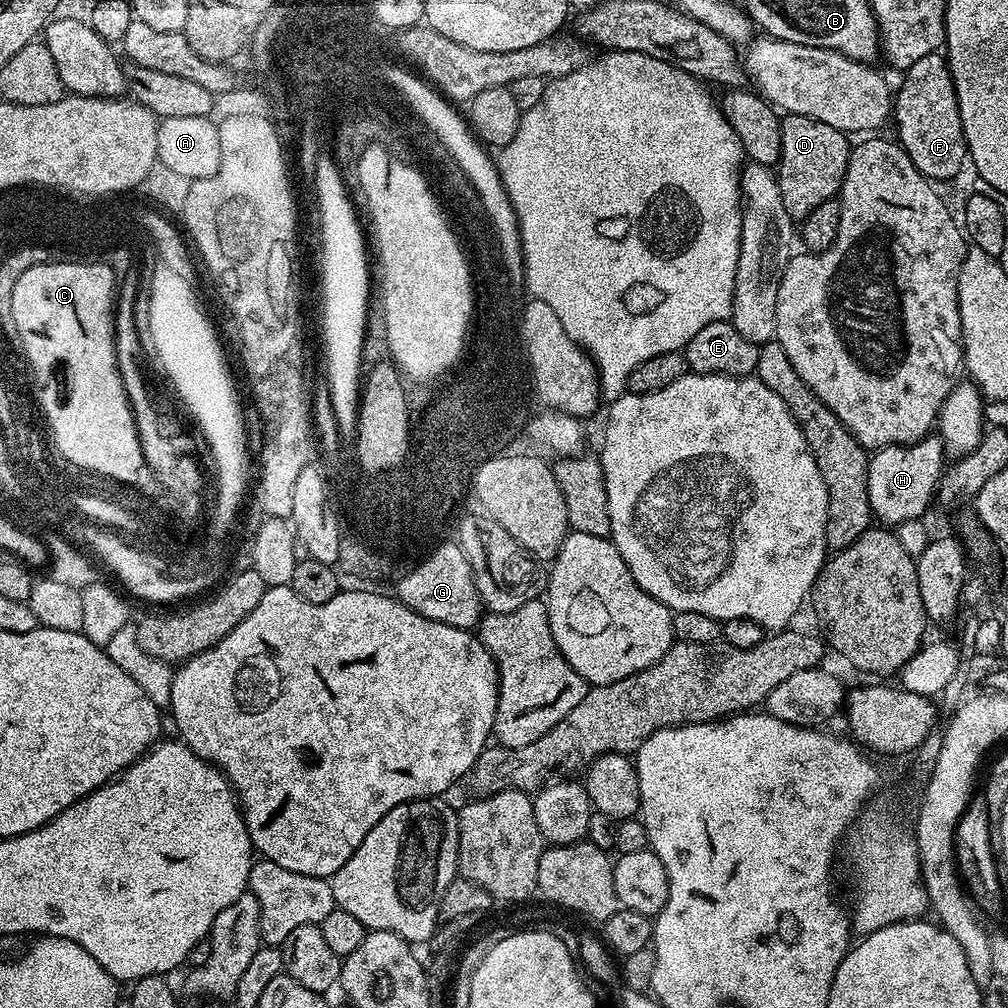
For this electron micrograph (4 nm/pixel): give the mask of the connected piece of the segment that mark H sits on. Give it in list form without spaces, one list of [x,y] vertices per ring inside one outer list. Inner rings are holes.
[[[929,434],[913,444],[890,444],[873,451],[868,461],[868,497],[873,517],[884,526],[921,519],[932,500],[934,504],[945,467],[944,444],[936,434]]]

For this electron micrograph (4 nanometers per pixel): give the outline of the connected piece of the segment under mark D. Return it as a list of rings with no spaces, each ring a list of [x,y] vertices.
[[[785,115],[780,122],[782,130],[782,154],[778,165],[778,179],[782,190],[782,206],[786,206],[786,214],[792,216],[793,221],[803,222],[810,210],[822,206],[822,202],[833,199],[844,184],[844,176],[848,173],[848,159],[852,157],[853,145],[848,144],[849,137],[825,122],[814,118]]]

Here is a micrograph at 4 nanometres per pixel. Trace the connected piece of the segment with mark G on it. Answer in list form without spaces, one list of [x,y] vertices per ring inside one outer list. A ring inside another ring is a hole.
[[[447,542],[437,543],[435,547],[419,561],[421,564],[418,565],[417,568],[410,569],[409,572],[397,582],[394,595],[400,603],[405,604],[410,610],[414,610],[434,622],[442,622],[446,626],[472,630],[479,625],[482,615],[480,595],[478,594],[476,583],[472,577],[472,567],[464,551],[460,549],[459,543],[446,543]]]

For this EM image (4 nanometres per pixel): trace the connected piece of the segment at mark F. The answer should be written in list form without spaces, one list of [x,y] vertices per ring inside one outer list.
[[[931,52],[926,54],[926,58],[918,58],[918,62],[914,62],[903,76],[900,89],[896,88],[894,92],[898,143],[927,180],[952,180],[966,164],[968,146],[964,143],[962,114],[948,61],[940,52]]]

